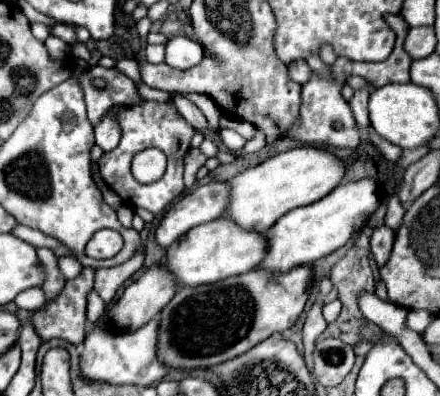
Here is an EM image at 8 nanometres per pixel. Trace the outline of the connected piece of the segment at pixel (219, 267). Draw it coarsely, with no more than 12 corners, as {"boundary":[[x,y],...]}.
{"boundary":[[229,217],[193,227],[161,261],[197,287],[255,269],[259,231]]}

